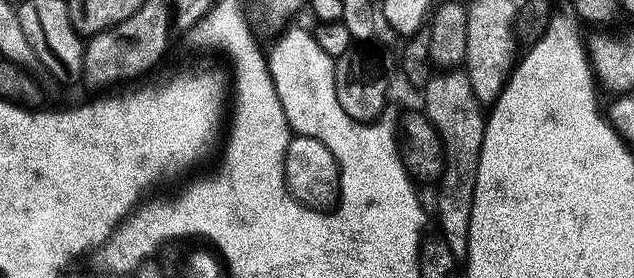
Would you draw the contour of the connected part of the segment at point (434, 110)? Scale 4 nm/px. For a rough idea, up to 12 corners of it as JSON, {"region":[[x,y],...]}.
{"region":[[465,71],[438,72],[423,112],[441,136],[440,232],[469,255],[487,113]]}

